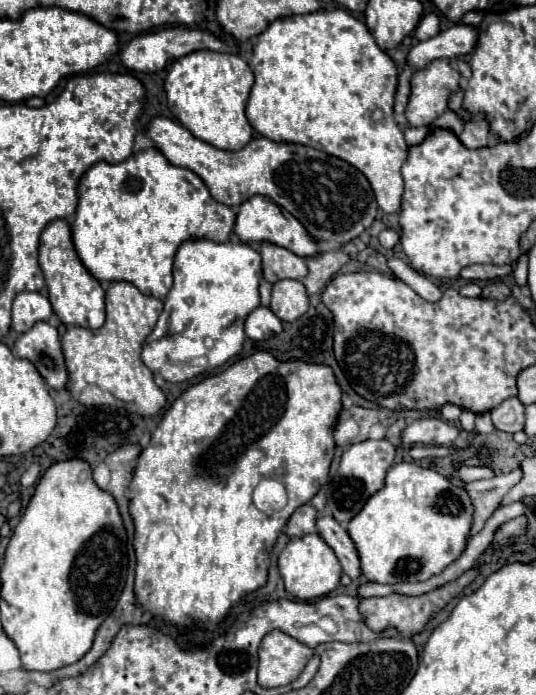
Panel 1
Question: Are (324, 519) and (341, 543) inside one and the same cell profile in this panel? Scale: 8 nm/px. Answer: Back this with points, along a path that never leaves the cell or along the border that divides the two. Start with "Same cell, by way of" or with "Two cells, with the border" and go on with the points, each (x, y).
Same cell, by way of (333, 540)

